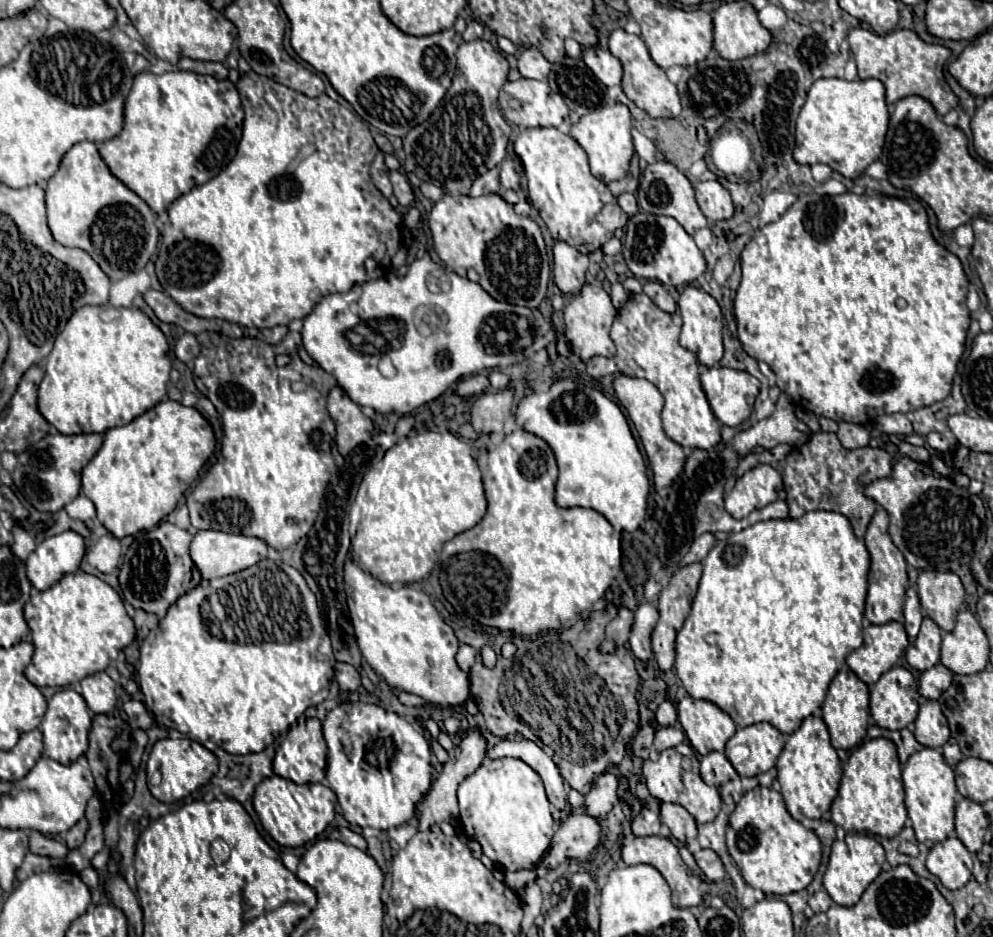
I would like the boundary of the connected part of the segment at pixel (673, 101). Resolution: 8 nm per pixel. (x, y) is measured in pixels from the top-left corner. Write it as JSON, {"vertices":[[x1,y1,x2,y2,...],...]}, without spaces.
{"vertices":[[619,28,609,36,609,50,623,64,623,90,629,100,643,108,651,118,677,118,681,114,681,102,675,84,671,84,667,74,653,62,641,36,627,34]]}

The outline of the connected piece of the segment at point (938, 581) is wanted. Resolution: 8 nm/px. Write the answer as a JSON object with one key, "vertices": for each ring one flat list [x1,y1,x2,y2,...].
{"vertices":[[921,570,917,578,917,594,923,614,933,618,937,626,951,632,959,606,965,600,965,588,957,574,939,570]]}

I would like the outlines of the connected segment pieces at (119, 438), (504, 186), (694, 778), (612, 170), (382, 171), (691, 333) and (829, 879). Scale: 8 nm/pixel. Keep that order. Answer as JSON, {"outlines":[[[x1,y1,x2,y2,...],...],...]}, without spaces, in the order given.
{"outlines":[[[163,400,153,410,147,410,133,422,111,428,105,432,105,440,101,450,93,456,93,460,83,468,83,494,95,504,97,516,103,526,115,536,123,538,135,534,139,530,149,530,157,526,169,512,175,510,177,500,195,480,203,464,215,450,215,434,207,418,201,416,195,408,187,408,181,402]],[[505,160,503,164,500,165,500,196,502,197,507,190,513,190,517,194,517,189,519,188,519,184,521,184,521,178,519,178,519,174,515,172,515,166,513,166,513,162,511,160]],[[683,742,683,744,675,746,675,748,663,750,659,754,657,762,645,760,643,776,645,776,645,782,647,782,647,788,649,788,651,796,655,796,661,802,675,802,675,804,685,806,689,810,689,814,697,820,697,824,711,822,721,810,719,790,701,780,701,776,699,776,699,760,697,760,697,754,695,754,695,750,693,750,693,746,689,742]],[[613,104,613,106,603,106,599,110,589,112,587,116,583,116,577,124,571,126,569,134,587,152,591,174,597,176,601,182,609,184,609,182,621,180,621,178,625,178,625,174,629,174,631,158,635,154,631,128,633,128,633,118,631,118,629,108,625,104]],[[379,152,371,164,371,180,381,190,381,194,389,198,393,194,393,190,391,190,391,182,389,182,389,170,383,160,385,160,385,152]],[[687,286,679,300,677,300,677,306,679,306,679,312,681,312,681,318,683,318,683,328,681,328,681,346,685,346,687,350,695,352,699,362,709,366,709,368,717,368,719,366,719,360,723,356,723,314,721,314,721,308,717,304,717,300,707,294,705,290,697,288,697,286]],[[847,834,843,840,833,842,823,886,829,892,829,896,833,898,833,902,837,902,841,906,853,906,859,902,865,888,881,872,881,862,885,862,885,850,875,838,871,838,867,834]]]}

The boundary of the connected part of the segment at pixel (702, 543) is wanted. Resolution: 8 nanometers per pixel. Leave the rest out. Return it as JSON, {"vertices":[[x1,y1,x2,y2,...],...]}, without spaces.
{"vertices":[[705,532,705,534,701,534,693,544,691,544,691,548,689,548,689,552,683,556,683,564,693,564,693,562,701,562,705,556,707,556,707,552,709,552,709,548,715,544,717,540,715,540,715,536,711,534,711,532]]}

